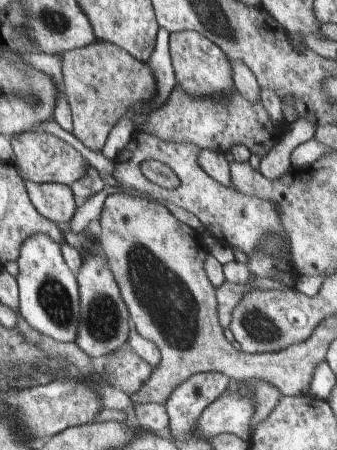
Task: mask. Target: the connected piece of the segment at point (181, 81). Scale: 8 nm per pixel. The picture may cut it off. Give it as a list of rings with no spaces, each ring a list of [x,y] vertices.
[[[193,30],[170,32],[167,38],[167,49],[171,58],[175,83],[191,96],[210,96],[221,100],[233,88],[231,81],[230,61],[225,54],[206,37]]]

